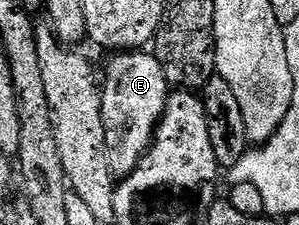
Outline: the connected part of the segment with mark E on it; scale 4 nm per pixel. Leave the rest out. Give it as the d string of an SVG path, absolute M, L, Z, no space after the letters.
M131 50L129 53L115 54L106 79L101 84L102 120L108 149L108 165L115 176L131 175L146 155L146 150L156 138L158 122L166 112L172 87L166 82L164 69L153 53L145 50Z

